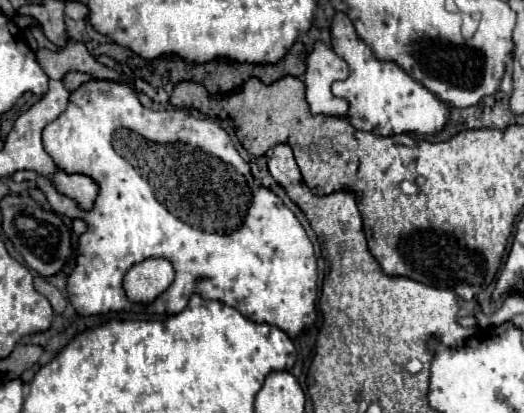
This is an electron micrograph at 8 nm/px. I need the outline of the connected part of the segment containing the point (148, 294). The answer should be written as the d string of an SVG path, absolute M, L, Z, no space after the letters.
M145 259L129 269L123 287L131 301L149 303L171 285L173 277L173 265L167 259Z

